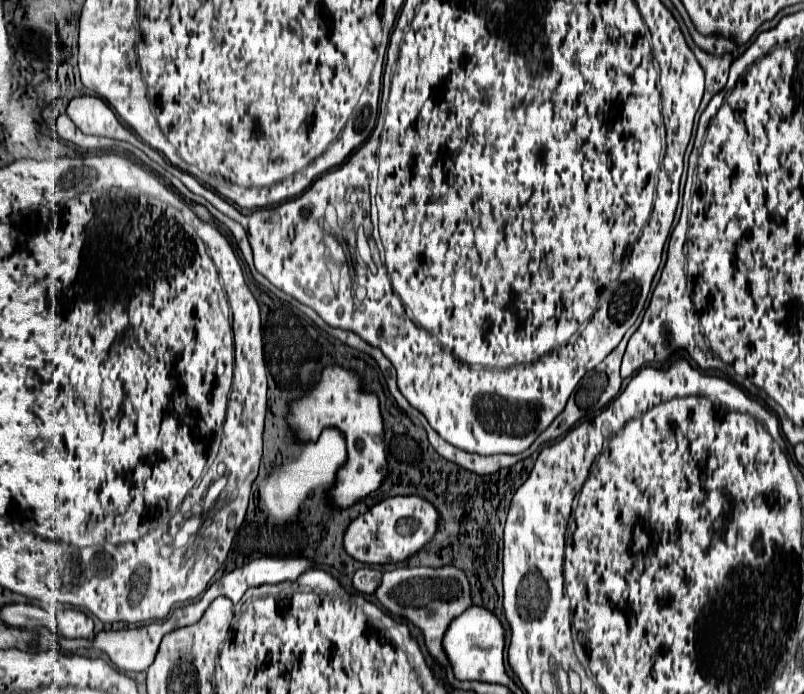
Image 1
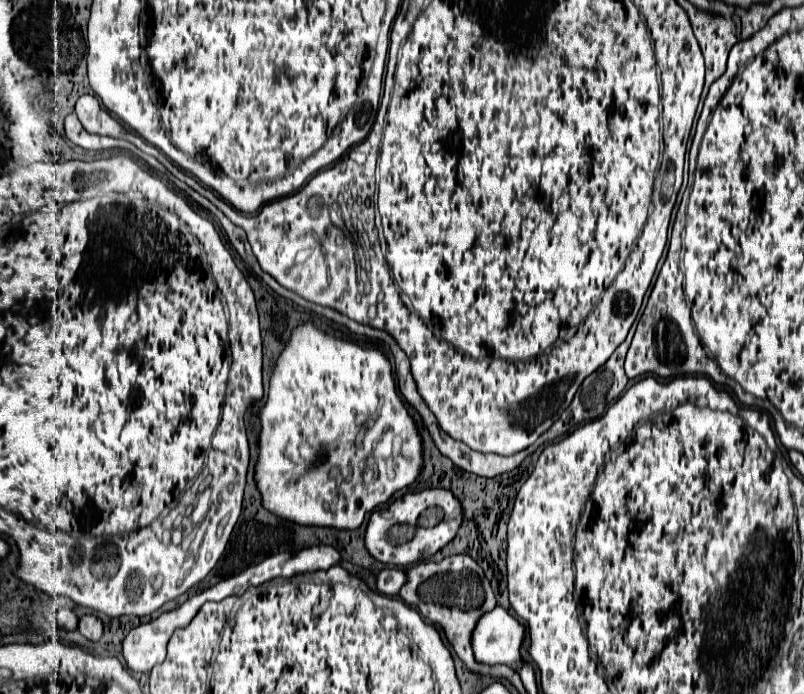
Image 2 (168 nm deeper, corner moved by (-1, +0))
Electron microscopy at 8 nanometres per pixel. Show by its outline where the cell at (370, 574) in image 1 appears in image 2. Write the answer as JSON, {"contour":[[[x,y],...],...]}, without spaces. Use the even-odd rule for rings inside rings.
{"contour":[[[385,568],[385,570],[381,570],[377,574],[375,586],[377,586],[377,592],[387,594],[387,596],[395,596],[399,592],[399,586],[403,586],[403,580],[405,580],[405,572],[403,570]]]}

